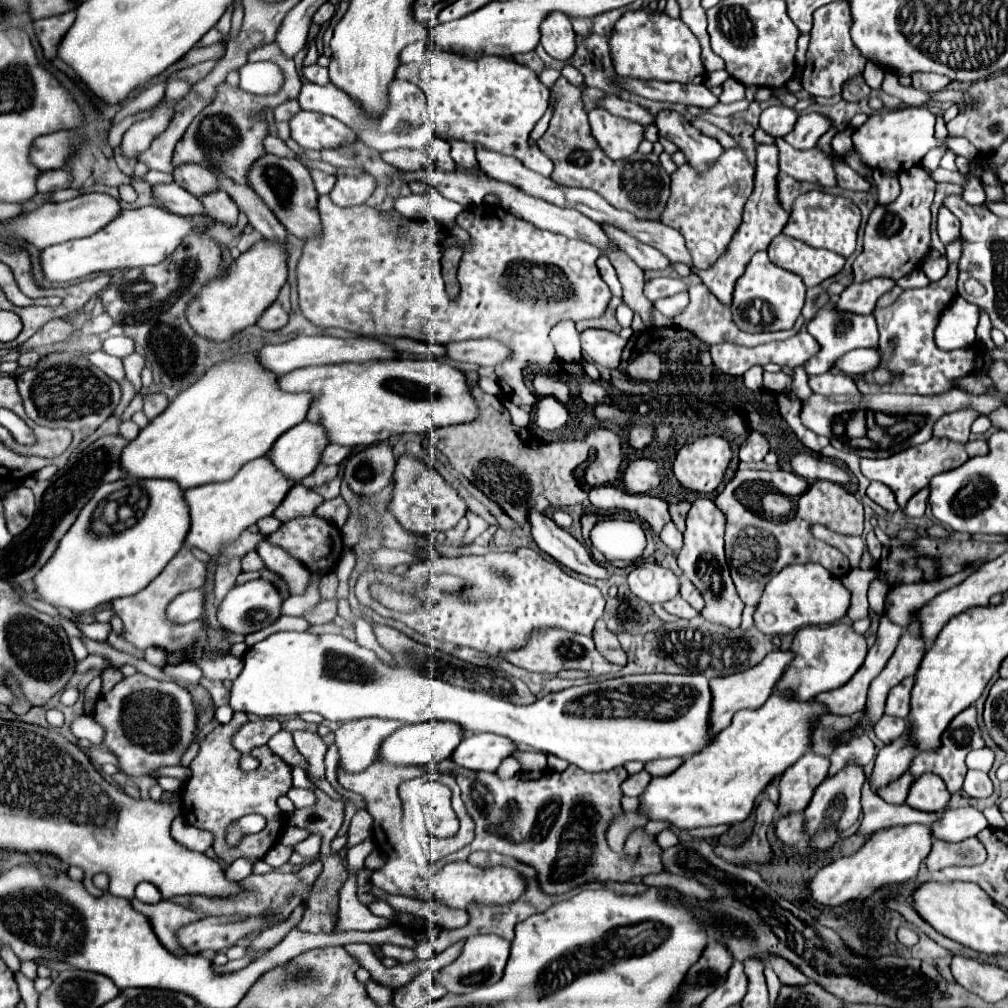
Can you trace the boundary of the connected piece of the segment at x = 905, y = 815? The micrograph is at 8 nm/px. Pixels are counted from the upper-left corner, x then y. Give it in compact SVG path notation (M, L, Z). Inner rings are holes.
M865 778L863 784L863 824L859 826L859 834L865 838L877 830L891 828L891 826L901 826L901 824L933 824L937 820L937 812L917 812L915 808L909 808L909 804L887 804L881 800L871 788L869 788L869 778Z

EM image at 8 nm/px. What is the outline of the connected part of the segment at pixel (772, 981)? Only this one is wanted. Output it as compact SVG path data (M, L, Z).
M771 967L765 968L765 978L767 978L767 986L769 986L769 994L771 994L771 1002L775 1002L777 992L779 992L779 988L781 988L781 982L779 982L777 974L773 972L773 968Z

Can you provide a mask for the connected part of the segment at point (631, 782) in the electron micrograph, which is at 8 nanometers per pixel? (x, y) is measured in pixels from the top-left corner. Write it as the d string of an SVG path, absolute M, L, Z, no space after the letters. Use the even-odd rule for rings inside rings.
M643 770L643 772L639 772L639 774L629 776L629 778L621 784L621 790L623 790L625 796L635 796L635 798L639 798L639 796L645 792L645 788L647 788L649 782L651 782L651 776Z

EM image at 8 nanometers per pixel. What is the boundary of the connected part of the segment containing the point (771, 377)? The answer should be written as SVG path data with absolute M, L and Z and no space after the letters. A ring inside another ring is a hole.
M782 371L776 373L763 373L763 387L773 392L781 392L790 390L792 378ZM787 382L787 384L785 384Z

